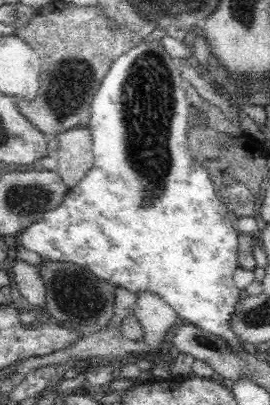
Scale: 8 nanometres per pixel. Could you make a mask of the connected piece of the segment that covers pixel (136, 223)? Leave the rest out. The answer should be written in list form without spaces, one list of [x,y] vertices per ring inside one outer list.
[[[154,40],[152,44],[131,47],[123,55],[120,55],[120,58],[113,62],[111,70],[106,74],[91,102],[88,125],[93,140],[93,164],[90,170],[75,187],[69,189],[69,198],[65,198],[57,208],[46,212],[40,220],[25,228],[25,232],[21,236],[21,243],[28,250],[36,252],[42,259],[54,262],[72,262],[74,265],[94,273],[98,278],[109,282],[110,285],[126,288],[132,294],[144,290],[157,294],[177,312],[180,319],[188,320],[190,324],[224,339],[228,346],[235,348],[235,350],[247,350],[249,345],[229,328],[229,322],[241,301],[239,299],[241,290],[233,281],[235,270],[239,267],[237,261],[239,233],[232,225],[235,221],[234,216],[227,210],[227,205],[224,205],[219,199],[220,195],[215,190],[215,186],[212,185],[209,172],[191,154],[189,140],[186,136],[189,108],[189,101],[184,91],[186,85],[187,82],[182,79],[177,61],[168,56],[167,50],[158,40]]]

